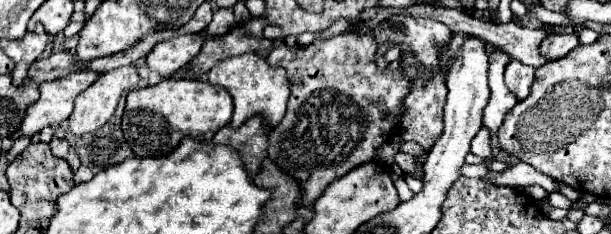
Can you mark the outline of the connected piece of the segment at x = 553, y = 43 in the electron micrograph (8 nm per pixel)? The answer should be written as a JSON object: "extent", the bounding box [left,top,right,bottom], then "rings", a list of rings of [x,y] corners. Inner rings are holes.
{"extent":[540,34,578,62],"rings":[[[548,34],[540,44],[540,54],[552,62],[552,60],[560,60],[576,46],[578,46],[576,34]]]}

